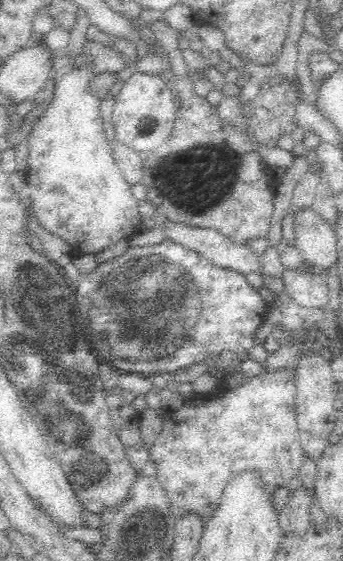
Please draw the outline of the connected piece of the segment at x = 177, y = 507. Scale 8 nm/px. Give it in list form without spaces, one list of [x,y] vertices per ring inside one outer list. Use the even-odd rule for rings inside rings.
[[[289,368],[288,370],[273,370],[267,373],[261,373],[259,376],[254,376],[252,378],[247,378],[247,381],[240,385],[236,389],[223,389],[220,392],[220,395],[212,400],[207,402],[204,405],[192,406],[183,405],[181,408],[177,410],[167,410],[164,416],[164,430],[162,434],[155,440],[155,444],[150,446],[150,458],[154,460],[157,464],[157,477],[161,483],[163,483],[163,487],[165,487],[165,492],[169,497],[170,504],[172,505],[172,512],[175,516],[182,515],[184,512],[189,510],[197,510],[203,518],[207,518],[215,508],[217,508],[217,504],[221,500],[221,491],[225,488],[227,484],[229,475],[232,472],[237,472],[239,469],[248,467],[257,467],[261,469],[263,472],[263,479],[265,479],[265,483],[267,483],[267,487],[274,492],[274,488],[276,486],[285,486],[293,476],[297,475],[297,472],[301,466],[301,462],[303,457],[306,455],[303,447],[300,442],[300,435],[297,424],[297,411],[295,410],[297,406],[296,402],[296,385],[294,379],[294,368]]]

